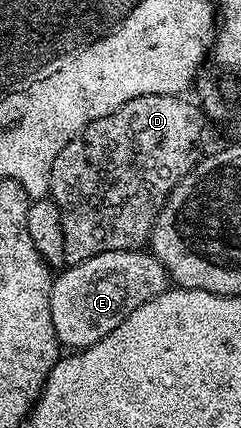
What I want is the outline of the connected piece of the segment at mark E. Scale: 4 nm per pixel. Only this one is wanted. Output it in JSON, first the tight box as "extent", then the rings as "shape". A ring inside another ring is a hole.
{"extent":[50,250,169,349],"shape":[[[114,250],[72,263],[60,271],[50,290],[50,316],[60,345],[87,349],[103,339],[141,305],[164,293],[169,286],[167,270],[145,250]]]}

